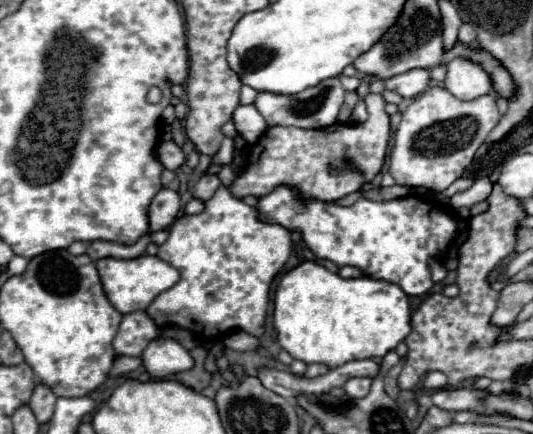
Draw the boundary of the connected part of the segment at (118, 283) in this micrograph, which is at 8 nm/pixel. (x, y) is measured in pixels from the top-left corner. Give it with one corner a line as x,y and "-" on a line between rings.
139,256
133,260
117,260
117,258
103,258
97,260
97,270
105,288
105,294
109,296
109,302
121,312
129,314
135,310
145,310
161,292
169,290
179,280
179,272
165,264
157,256

